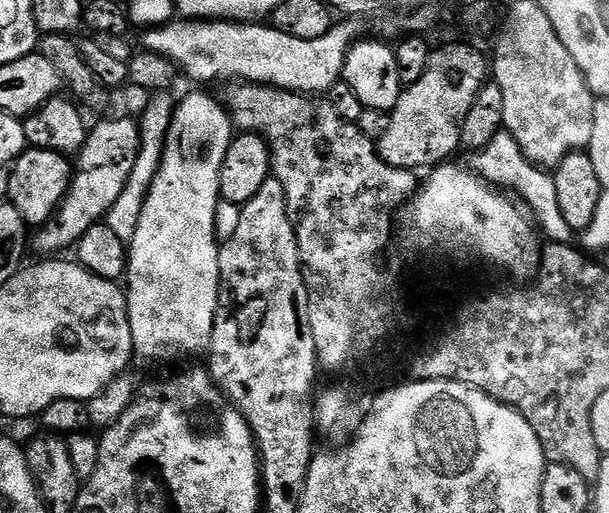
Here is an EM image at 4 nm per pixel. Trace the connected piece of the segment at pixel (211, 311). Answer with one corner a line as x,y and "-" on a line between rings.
192,92
185,100
181,99
176,105
176,113
170,122
168,141
164,147
164,160
160,163
158,174
148,191
146,202
142,206
142,214
138,218
138,230
134,230
134,238
130,241
128,250
128,271
126,281
126,299
128,302
128,317
130,318
130,338
132,339
132,355
137,361
144,364
168,364
171,360
180,360
183,356
196,356
207,353
212,345
212,331
214,330
214,318
218,306
218,294
220,293
220,271
218,270
218,258
220,257
221,241
216,239
216,208
219,206
220,187
218,178
222,170
222,162
226,158
226,150
234,139
234,125
227,109
216,99
207,96
204,92

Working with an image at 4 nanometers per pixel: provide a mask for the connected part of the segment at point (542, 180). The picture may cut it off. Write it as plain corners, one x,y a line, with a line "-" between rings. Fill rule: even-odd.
507,130
494,134
490,146
486,146
482,151
475,153
474,160
476,160
476,165
474,165
476,175
481,176
489,184
505,193
519,198
523,207
530,213
531,219
538,225
539,231
541,233
544,231
551,243
573,243
572,228
566,226
566,218
562,218
562,210
558,210
558,190
553,173
528,160
522,146
518,146
516,139

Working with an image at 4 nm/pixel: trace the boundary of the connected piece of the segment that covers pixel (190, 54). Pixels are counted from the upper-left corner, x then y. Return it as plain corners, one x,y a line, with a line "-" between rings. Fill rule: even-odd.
173,18
160,27
149,27
143,34
143,47
154,54
162,54
173,60
177,69
192,80
228,80
224,82
247,82
250,84
271,84
274,88
284,88
287,92
301,94
326,94
341,80
344,63
353,43
361,39
361,21
348,18
333,23
332,29
322,38
294,38
273,28
268,22
237,22
234,20
193,20
191,18

